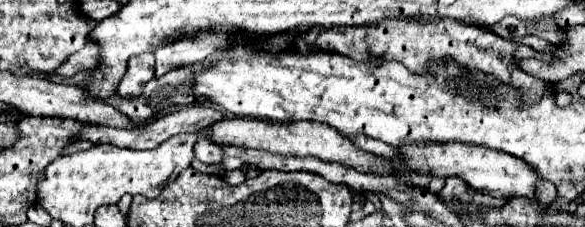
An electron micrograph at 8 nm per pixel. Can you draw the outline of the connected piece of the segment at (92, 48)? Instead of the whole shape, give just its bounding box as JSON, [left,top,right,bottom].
[55,35,101,77]

